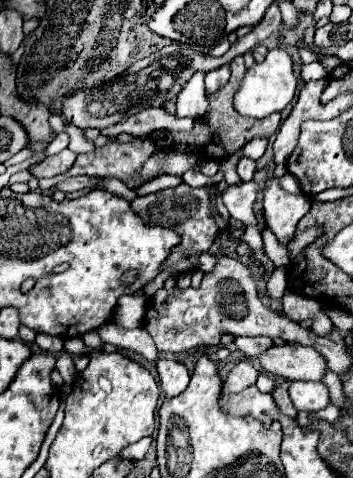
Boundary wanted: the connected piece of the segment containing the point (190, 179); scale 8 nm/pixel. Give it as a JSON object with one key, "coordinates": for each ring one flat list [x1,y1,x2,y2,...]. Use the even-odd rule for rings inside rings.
{"coordinates":[[189,170,182,176,183,181,192,187,204,187,207,184,216,184,224,179,221,171,218,171,214,176,204,176,200,171]]}

